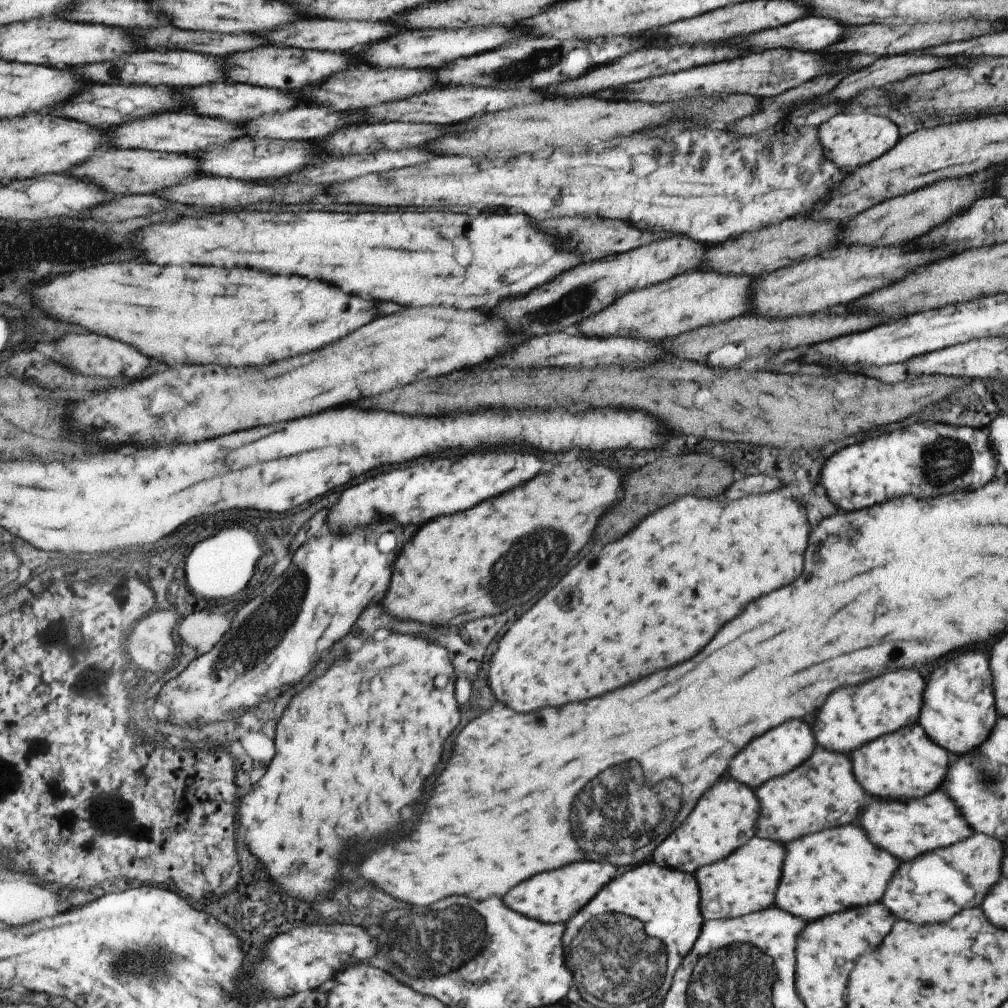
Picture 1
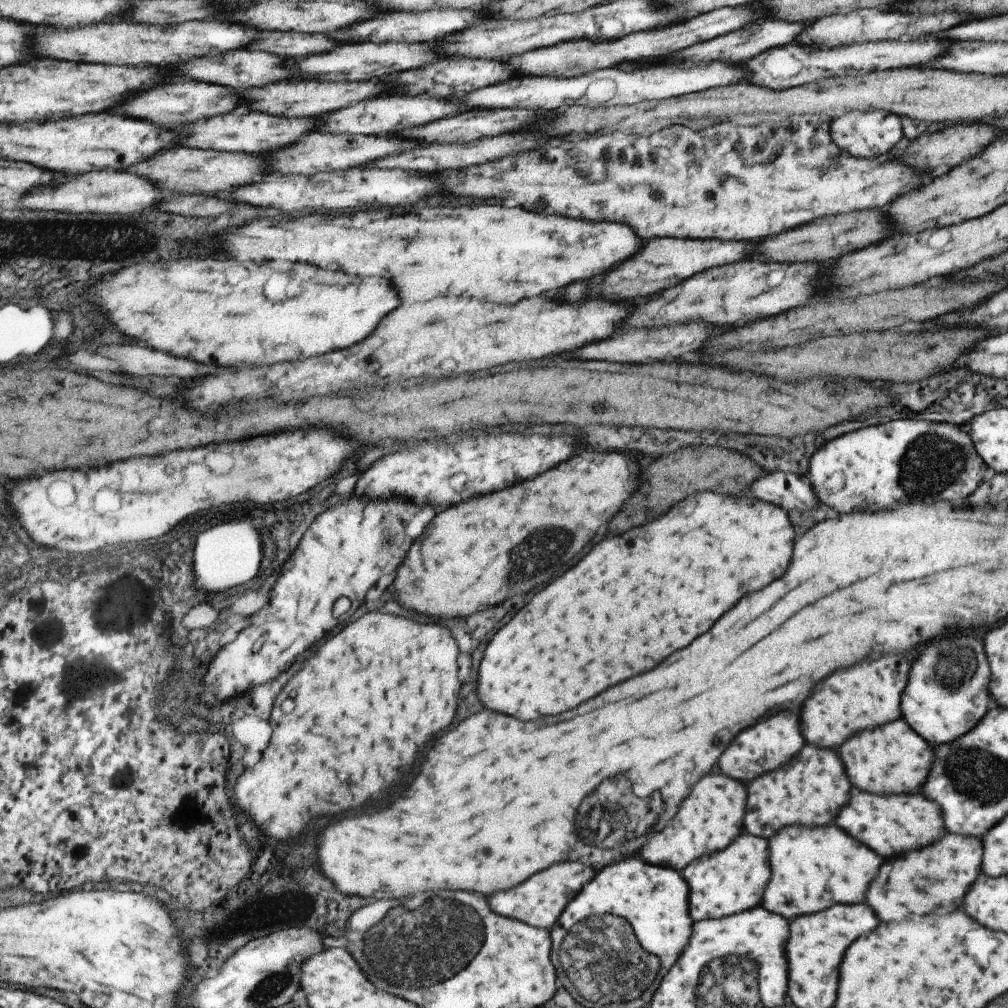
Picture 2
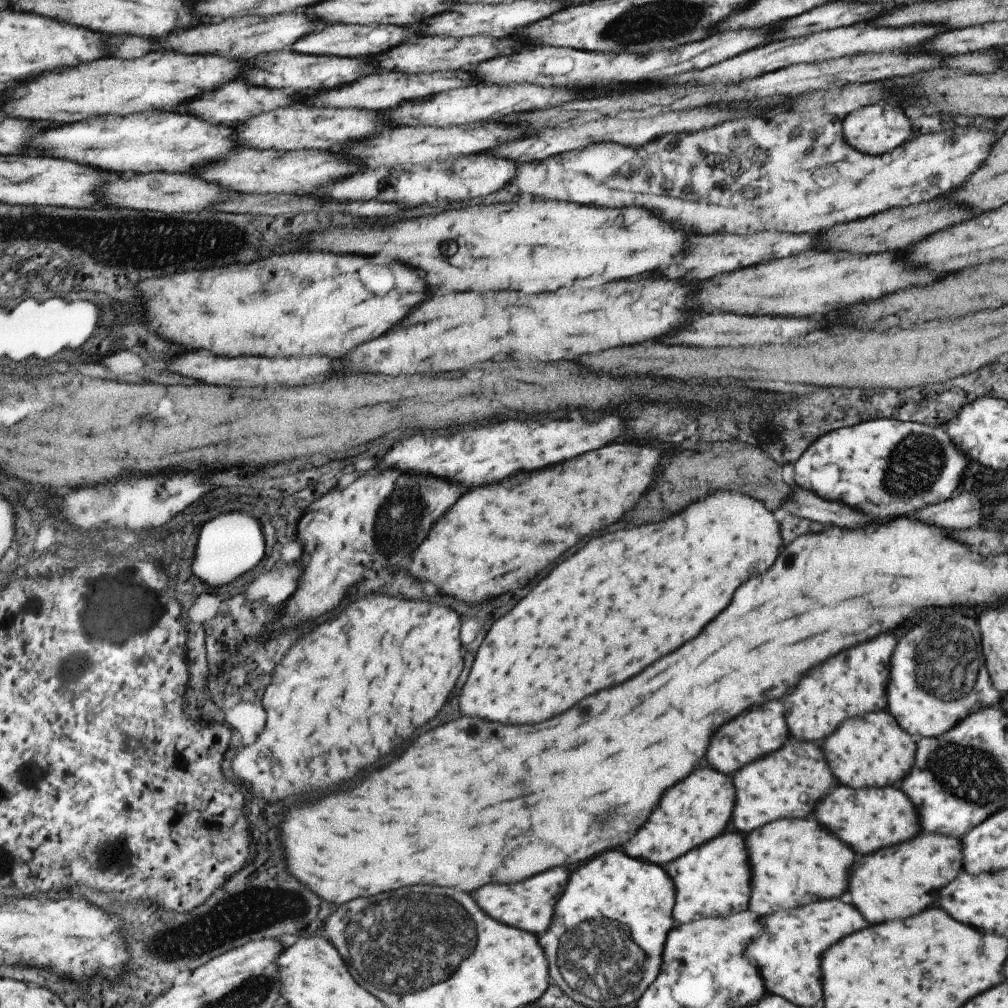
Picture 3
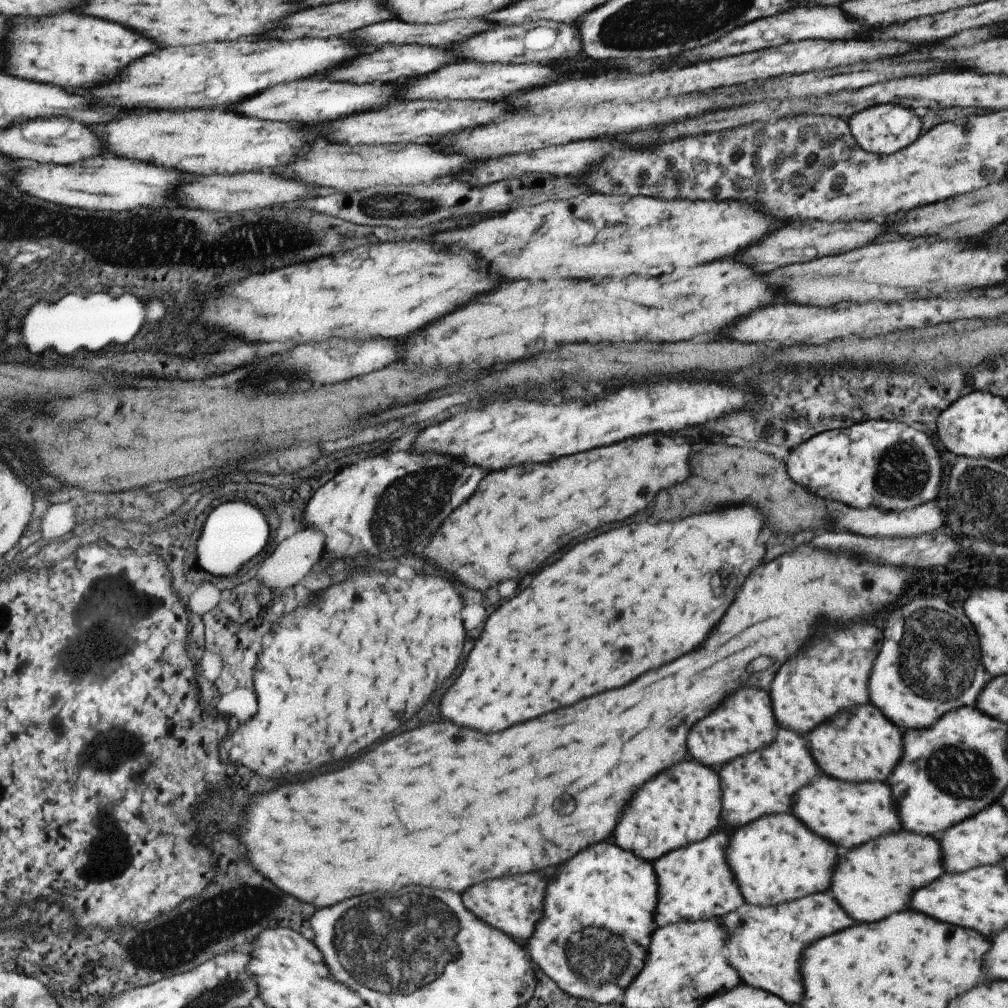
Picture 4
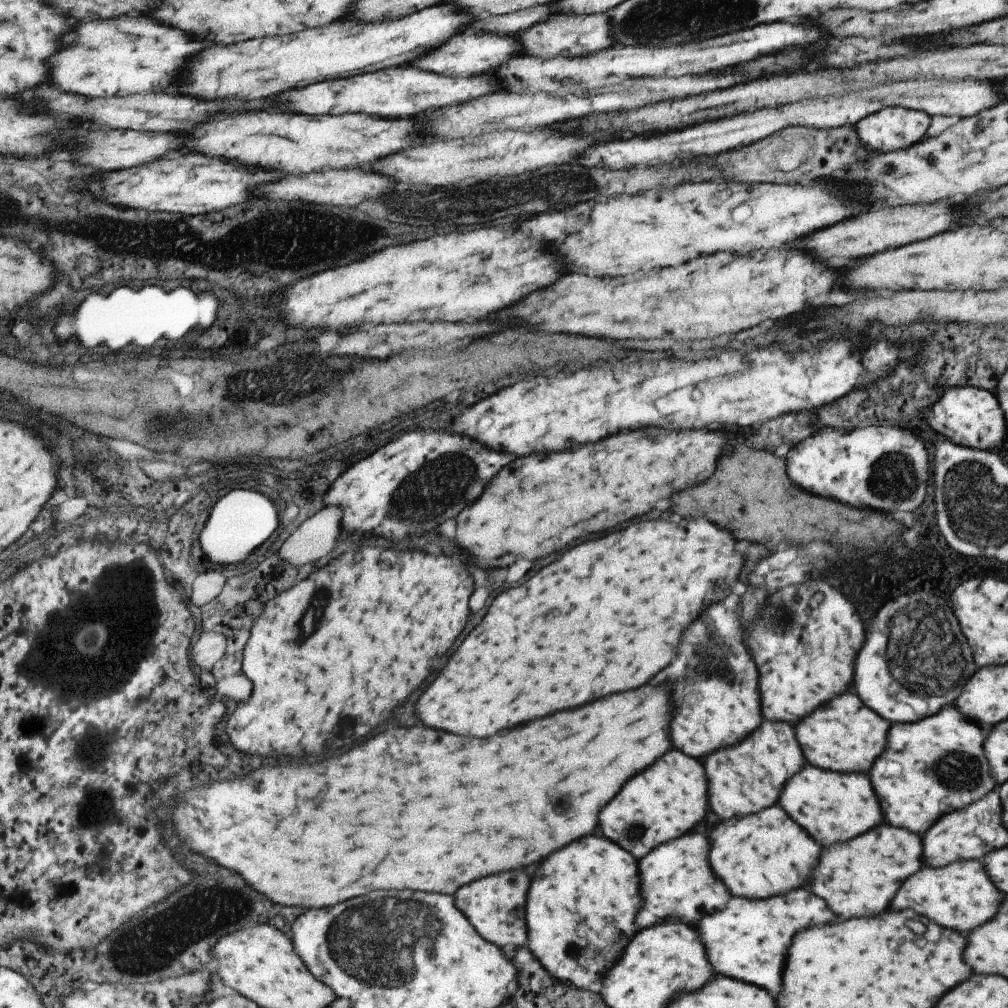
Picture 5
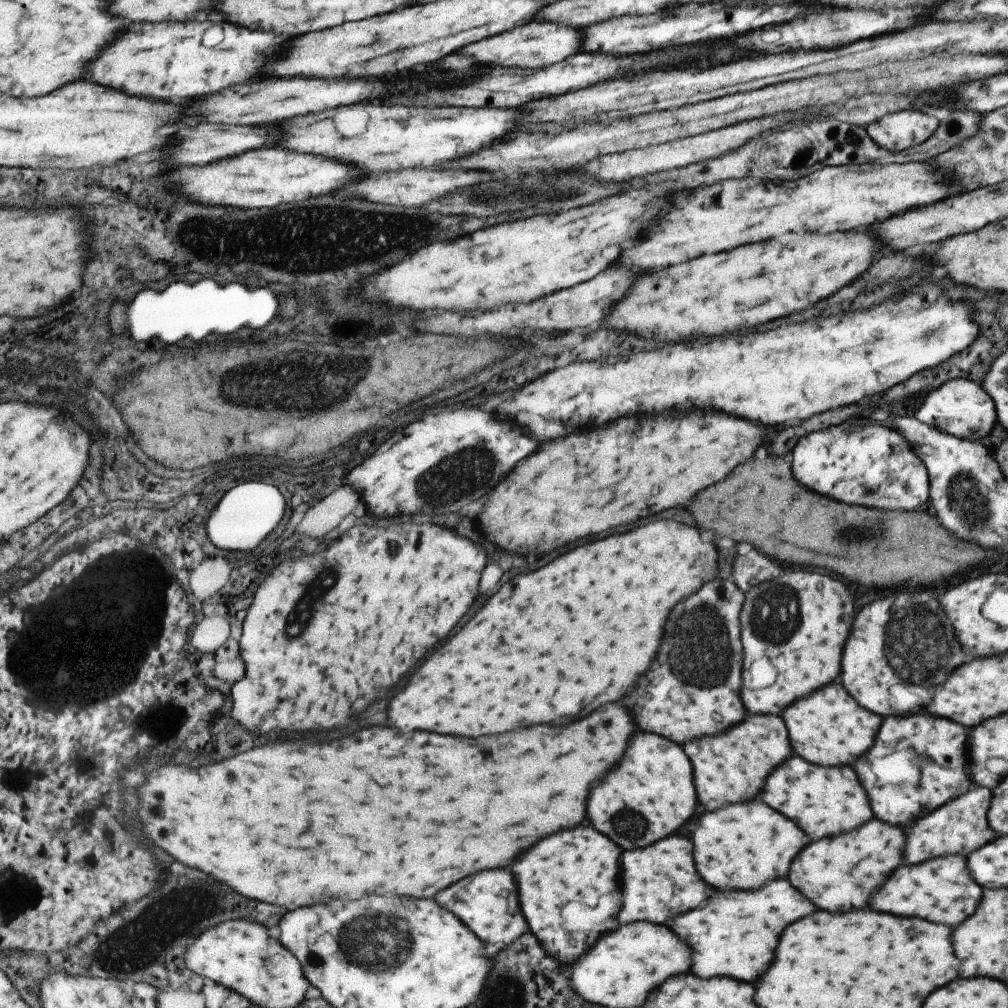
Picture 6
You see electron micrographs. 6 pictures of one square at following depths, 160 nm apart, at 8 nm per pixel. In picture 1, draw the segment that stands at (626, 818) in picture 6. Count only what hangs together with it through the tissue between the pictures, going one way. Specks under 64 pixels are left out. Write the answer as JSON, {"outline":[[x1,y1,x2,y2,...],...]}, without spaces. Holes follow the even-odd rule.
{"outline":[[719,780,697,800,680,826,653,849,651,861,657,866,679,869,679,872,689,874,699,866,717,862,729,856,735,848,743,846,753,836,757,812,757,798,747,786,735,780]]}

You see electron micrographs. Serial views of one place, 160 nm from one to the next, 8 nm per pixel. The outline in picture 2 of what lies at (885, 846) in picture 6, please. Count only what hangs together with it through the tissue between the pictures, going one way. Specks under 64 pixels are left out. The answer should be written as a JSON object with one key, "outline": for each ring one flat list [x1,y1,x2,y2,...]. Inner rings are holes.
{"outline":[[947,833,939,838,939,842,925,846,915,852,907,852,903,856,889,858,881,864,877,878,869,884,865,894,865,902,875,912,881,922,893,920,899,922,911,914,947,914,959,908,965,892,975,879,982,874,980,870,982,844,979,837,961,836],[915,874,927,876,937,881,937,886,927,886,925,890,917,890,911,882]]}

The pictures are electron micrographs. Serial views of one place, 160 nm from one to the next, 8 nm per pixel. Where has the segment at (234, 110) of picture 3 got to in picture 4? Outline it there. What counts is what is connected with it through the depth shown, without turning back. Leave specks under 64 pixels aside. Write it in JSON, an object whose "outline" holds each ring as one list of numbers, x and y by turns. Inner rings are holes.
{"outline":[[299,80,291,84,277,84,275,88,267,88,267,92,259,92,259,96,251,96,251,100,243,100,243,104,235,104,235,112,243,112,245,116,255,116,259,120,283,120,283,122,327,122,339,116,353,114,357,110,365,110,369,106,387,104,395,92,395,86,353,86,353,84,335,84,327,80]]}

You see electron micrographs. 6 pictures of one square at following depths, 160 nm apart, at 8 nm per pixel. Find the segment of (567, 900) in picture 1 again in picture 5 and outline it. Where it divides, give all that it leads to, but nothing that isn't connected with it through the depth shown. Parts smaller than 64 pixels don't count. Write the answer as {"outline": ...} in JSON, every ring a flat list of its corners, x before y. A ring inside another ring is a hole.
{"outline":[[523,870,511,872,511,886,509,886,509,872,487,876,475,880,471,884,461,886,455,892,455,906,471,923,480,937,493,943,499,948,503,946,523,946,526,944,525,896,529,888,529,878]]}

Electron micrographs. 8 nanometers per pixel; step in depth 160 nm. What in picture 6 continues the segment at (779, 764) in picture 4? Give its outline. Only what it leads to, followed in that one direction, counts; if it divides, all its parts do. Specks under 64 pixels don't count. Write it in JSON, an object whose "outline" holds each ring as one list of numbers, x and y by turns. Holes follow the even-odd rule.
{"outline":[[749,715,741,724,725,730,721,734,703,736,683,746,691,766,693,766,693,784,699,804,713,812,725,804,745,802,755,798,767,774,783,760,791,756,787,730,781,724,780,715]]}

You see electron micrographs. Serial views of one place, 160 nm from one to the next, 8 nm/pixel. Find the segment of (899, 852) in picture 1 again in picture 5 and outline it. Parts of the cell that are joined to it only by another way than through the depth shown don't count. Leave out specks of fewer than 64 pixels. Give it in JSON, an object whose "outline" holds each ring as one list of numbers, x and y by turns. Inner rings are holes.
{"outline":[[803,766,799,774,787,780,777,802,795,824,799,824,821,846,851,840,881,822,881,808,869,780,863,774,823,772,813,766]]}

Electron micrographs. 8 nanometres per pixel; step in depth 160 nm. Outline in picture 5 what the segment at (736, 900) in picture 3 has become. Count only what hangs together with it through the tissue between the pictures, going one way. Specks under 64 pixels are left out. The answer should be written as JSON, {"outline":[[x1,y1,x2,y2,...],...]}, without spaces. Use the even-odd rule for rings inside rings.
{"outline":[[687,834,673,842,653,848,645,858,637,862,641,872,641,896,643,906,635,916,639,928,655,926,661,922,695,922,699,916,721,908,731,896,727,888,709,870,709,842,701,834]]}

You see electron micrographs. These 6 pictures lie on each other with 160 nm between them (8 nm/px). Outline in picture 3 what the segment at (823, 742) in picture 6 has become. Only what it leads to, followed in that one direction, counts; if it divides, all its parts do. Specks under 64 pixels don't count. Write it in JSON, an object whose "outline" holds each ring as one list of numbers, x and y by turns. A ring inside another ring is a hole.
{"outline":[[873,712,861,718,849,718,847,722,843,722,831,736,827,737,823,744,823,754,827,760,827,766,831,770,831,774,835,776,835,780,843,786,849,786,852,789,860,789,865,786,871,788,881,787,898,787,899,780,903,780,913,764,913,756,915,756,915,738,911,738,900,726,899,723,889,716,887,712]]}

